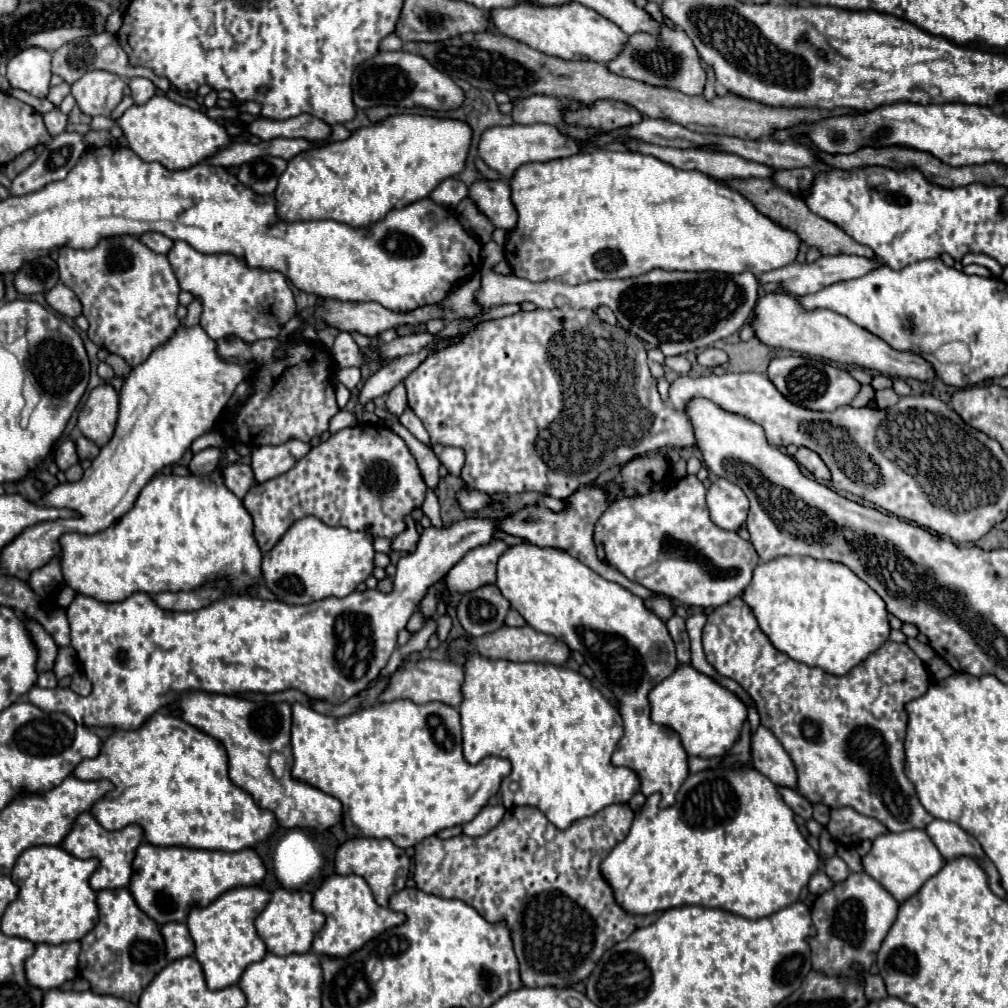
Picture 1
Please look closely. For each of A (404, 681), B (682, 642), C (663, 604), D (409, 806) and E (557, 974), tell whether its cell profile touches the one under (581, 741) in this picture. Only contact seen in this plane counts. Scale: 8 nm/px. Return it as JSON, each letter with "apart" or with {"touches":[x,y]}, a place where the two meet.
{"A":{"touches":[462,686]},"B":"apart","C":"apart","D":{"touches":[484,756]},"E":{"touches":[572,822]}}

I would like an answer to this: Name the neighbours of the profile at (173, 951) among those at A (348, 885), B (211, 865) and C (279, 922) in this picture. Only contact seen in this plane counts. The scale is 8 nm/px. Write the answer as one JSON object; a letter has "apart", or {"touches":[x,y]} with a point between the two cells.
{"A":"apart","B":{"touches":[172,921]},"C":"apart"}

